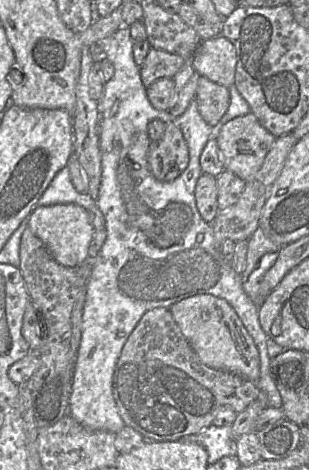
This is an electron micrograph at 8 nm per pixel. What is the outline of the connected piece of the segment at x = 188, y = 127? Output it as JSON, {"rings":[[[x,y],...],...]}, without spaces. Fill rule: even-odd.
{"rings":[[[129,28],[118,29],[115,33],[98,42],[102,57],[107,58],[114,66],[114,75],[105,83],[99,102],[101,181],[96,203],[105,218],[107,237],[95,259],[95,266],[86,285],[81,343],[75,364],[69,414],[80,424],[89,428],[112,433],[119,432],[125,423],[120,416],[113,396],[113,376],[126,341],[147,311],[155,308],[169,309],[173,304],[197,294],[211,294],[225,299],[235,310],[259,351],[260,376],[256,385],[266,397],[268,407],[282,408],[282,399],[270,371],[271,358],[267,351],[267,335],[259,322],[259,306],[245,293],[241,274],[238,274],[231,263],[224,259],[211,223],[203,219],[196,205],[195,189],[197,181],[203,173],[200,157],[209,139],[215,136],[217,128],[209,125],[202,118],[195,99],[177,118],[174,118],[170,111],[158,110],[151,105],[146,87],[141,81],[139,67],[133,59],[133,43]],[[154,119],[164,123],[174,122],[181,129],[188,145],[188,166],[179,177],[170,182],[157,180],[152,175],[148,165],[147,158],[151,140],[148,136],[147,126]],[[171,204],[185,204],[192,210],[192,225],[184,233],[183,238],[179,238],[175,229],[167,225],[167,208],[172,207],[178,210],[184,208]]]}

